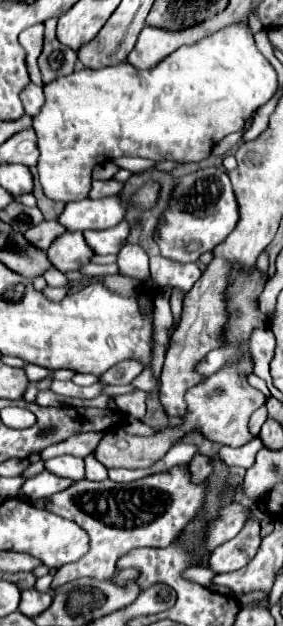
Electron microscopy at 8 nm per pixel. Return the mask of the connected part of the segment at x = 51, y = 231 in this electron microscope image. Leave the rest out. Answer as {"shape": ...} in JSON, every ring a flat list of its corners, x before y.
{"shape":[[43,220,41,224,29,228,29,230,25,232,25,236,27,236,27,240,29,240,31,244,35,244,37,248,47,250,47,248,51,246,51,242,53,242,57,236,61,236,63,232,65,232,65,228,63,228,63,224,59,224,57,220]]}

